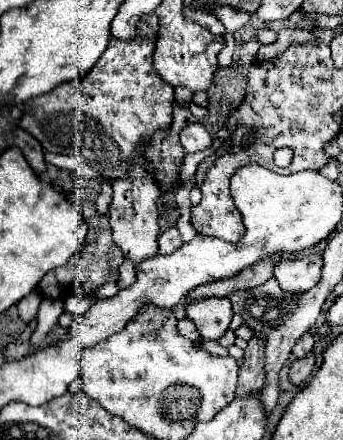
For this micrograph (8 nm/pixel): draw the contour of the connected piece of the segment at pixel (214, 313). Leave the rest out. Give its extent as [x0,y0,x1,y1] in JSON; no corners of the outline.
[185,298,233,340]

